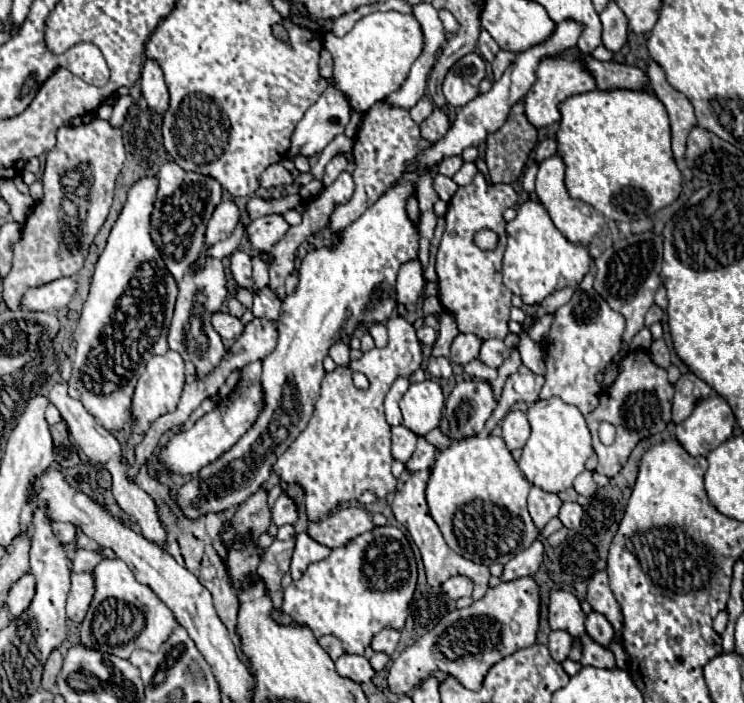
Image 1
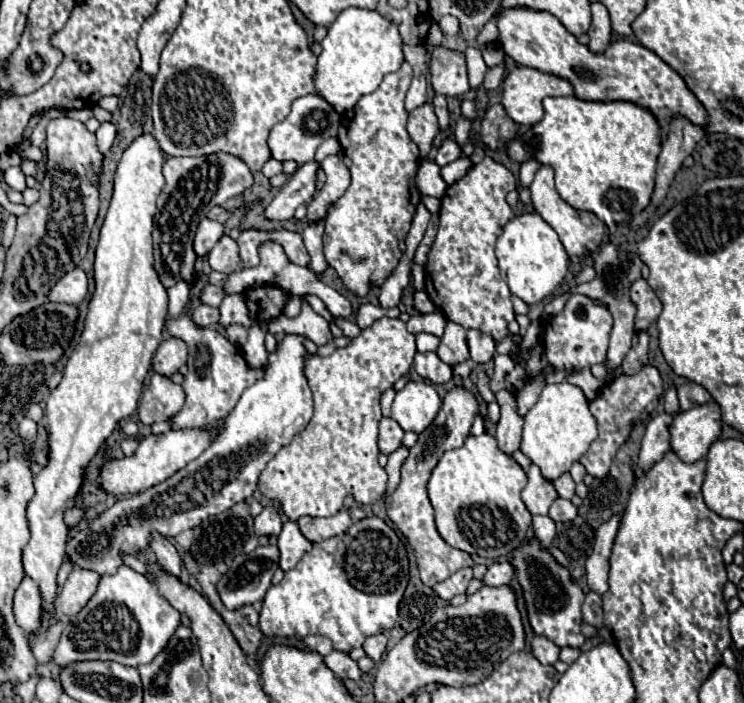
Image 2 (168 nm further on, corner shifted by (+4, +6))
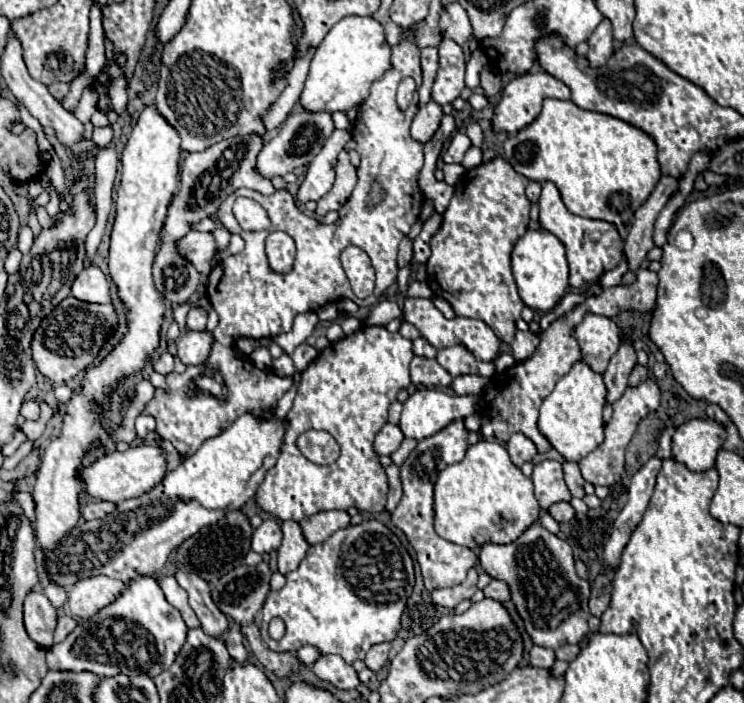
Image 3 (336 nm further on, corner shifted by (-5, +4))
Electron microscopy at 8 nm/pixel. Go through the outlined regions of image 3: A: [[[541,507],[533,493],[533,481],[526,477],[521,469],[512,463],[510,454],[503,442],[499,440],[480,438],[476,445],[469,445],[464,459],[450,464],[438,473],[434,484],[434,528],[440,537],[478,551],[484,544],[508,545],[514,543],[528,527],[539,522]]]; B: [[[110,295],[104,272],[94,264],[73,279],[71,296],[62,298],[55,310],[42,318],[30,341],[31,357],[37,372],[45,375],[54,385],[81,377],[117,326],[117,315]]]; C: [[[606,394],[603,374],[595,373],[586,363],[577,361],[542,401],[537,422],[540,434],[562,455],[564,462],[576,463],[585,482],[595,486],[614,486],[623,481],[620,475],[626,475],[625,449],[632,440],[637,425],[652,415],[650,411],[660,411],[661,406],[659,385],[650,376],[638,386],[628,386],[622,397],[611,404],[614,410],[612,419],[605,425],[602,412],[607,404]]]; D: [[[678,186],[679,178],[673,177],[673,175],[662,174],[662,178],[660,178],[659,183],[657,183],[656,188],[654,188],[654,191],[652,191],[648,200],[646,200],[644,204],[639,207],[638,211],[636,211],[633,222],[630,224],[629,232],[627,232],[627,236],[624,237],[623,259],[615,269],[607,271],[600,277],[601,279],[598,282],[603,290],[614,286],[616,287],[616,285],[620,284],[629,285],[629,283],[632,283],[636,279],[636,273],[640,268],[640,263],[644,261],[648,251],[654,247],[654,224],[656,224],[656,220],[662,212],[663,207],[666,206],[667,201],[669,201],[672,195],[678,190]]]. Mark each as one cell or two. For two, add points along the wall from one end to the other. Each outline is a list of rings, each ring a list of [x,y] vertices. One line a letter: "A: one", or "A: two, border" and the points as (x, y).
A: one
B: two, border (71, 296), (86, 302), (110, 303)
C: two, border (605, 425), (604, 437), (600, 444), (577, 464)
D: two, border (624, 253), (628, 268), (621, 277), (620, 281), (622, 283)

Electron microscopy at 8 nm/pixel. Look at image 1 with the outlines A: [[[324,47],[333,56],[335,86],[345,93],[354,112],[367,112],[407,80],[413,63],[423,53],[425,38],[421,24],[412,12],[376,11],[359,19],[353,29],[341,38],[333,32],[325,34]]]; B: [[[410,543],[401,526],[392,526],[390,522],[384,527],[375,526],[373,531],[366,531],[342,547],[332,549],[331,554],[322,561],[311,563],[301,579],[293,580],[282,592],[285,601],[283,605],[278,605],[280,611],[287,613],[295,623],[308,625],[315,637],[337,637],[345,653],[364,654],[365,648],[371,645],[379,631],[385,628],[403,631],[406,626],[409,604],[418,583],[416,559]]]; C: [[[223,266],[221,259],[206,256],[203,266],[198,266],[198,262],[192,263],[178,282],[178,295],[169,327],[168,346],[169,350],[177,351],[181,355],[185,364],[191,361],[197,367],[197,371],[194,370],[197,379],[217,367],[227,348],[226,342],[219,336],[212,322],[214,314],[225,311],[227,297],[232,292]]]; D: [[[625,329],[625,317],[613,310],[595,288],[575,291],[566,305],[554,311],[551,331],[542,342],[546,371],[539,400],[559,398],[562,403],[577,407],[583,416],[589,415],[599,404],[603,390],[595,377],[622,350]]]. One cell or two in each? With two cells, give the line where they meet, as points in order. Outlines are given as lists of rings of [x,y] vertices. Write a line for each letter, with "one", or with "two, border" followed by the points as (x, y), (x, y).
A: one
B: one
C: one
D: one

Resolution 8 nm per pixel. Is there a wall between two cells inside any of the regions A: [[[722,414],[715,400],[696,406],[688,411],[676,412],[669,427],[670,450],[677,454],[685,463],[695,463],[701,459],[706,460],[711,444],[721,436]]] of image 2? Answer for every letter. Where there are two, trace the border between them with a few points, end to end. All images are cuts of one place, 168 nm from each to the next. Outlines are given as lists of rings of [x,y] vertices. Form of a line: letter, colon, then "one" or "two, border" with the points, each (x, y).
A: one

